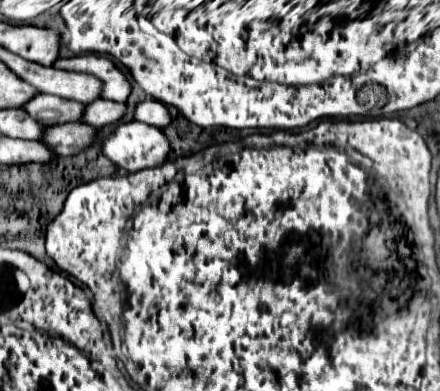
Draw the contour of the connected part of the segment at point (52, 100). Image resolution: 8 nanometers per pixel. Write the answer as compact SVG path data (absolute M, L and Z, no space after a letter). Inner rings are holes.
M39 94L23 106L43 126L55 126L65 122L79 122L85 112L85 104L75 100L63 100L51 94Z

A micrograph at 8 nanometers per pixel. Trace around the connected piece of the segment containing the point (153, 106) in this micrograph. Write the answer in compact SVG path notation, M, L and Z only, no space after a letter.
M145 100L135 110L135 120L153 124L157 128L165 128L171 124L171 114L163 102L157 100Z

